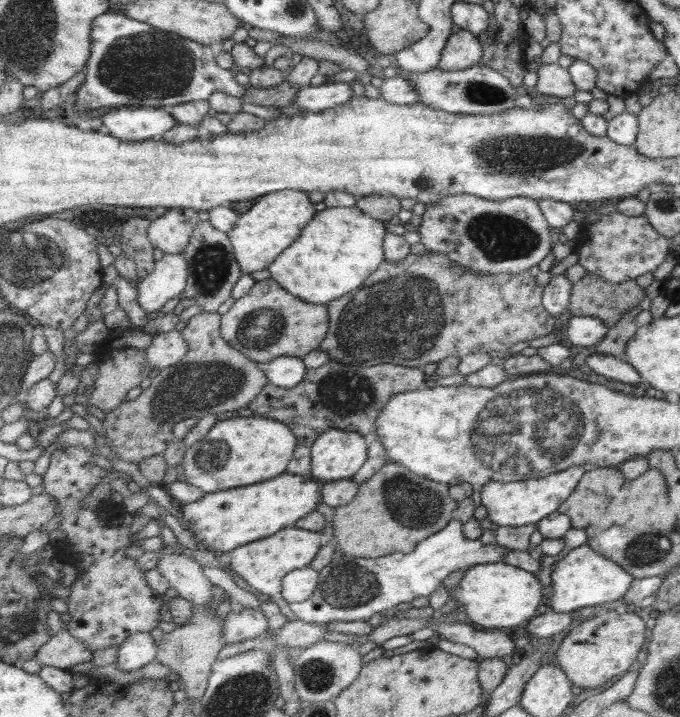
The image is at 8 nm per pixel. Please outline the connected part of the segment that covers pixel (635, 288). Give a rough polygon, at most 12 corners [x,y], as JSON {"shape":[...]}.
{"shape":[[587,274],[573,284],[566,311],[600,316],[610,329],[638,308],[635,279],[611,282]]}

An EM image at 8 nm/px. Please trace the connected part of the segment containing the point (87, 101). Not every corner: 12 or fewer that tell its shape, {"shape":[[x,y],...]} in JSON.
{"shape":[[95,19],[78,110],[164,109],[247,85],[207,44]]}

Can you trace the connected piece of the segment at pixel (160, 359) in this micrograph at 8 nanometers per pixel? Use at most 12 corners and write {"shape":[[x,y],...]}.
{"shape":[[183,332],[154,334],[147,348],[156,369],[176,366],[190,352]]}

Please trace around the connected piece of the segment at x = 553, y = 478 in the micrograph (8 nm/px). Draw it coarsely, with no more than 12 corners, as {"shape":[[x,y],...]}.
{"shape":[[580,464],[546,478],[490,483],[481,502],[499,526],[560,511]]}

